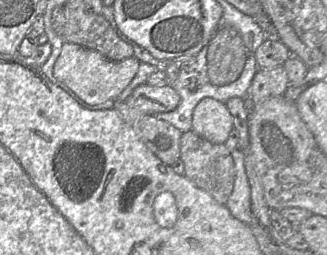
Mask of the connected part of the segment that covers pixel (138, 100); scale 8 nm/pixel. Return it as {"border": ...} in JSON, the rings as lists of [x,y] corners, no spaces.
{"border":[[[142,84],[136,87],[125,100],[126,104],[145,114],[173,111],[180,103],[180,96],[170,86],[151,86]]]}

